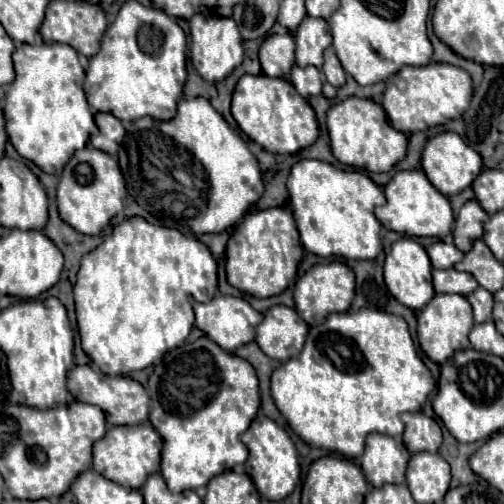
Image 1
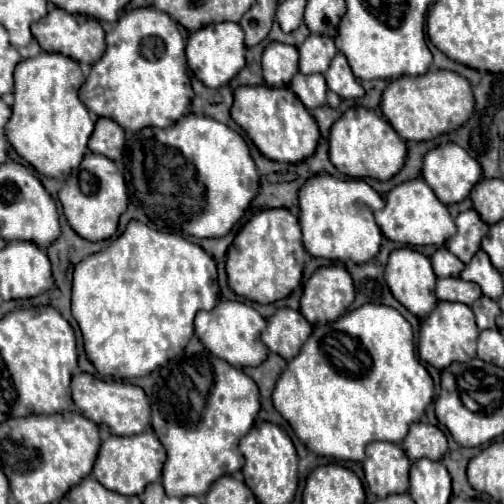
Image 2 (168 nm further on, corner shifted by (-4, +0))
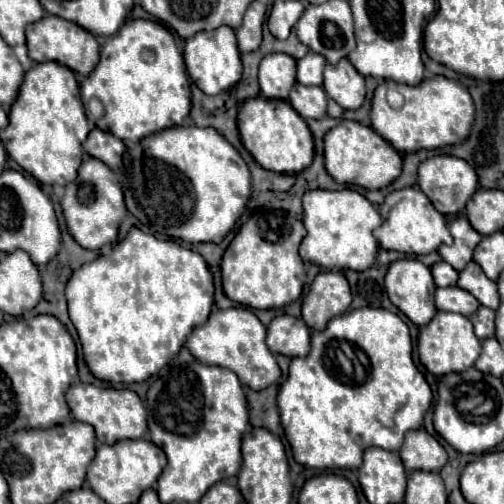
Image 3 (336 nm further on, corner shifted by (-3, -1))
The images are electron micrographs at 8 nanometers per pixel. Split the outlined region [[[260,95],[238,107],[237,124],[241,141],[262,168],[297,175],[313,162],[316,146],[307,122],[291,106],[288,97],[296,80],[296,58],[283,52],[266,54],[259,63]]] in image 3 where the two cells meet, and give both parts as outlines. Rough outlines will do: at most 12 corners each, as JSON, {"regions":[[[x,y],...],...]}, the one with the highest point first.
{"regions":[[[266,54],[259,63],[260,95],[288,99],[296,58]],[[288,99],[240,103],[241,141],[262,168],[313,162],[307,122]]]}

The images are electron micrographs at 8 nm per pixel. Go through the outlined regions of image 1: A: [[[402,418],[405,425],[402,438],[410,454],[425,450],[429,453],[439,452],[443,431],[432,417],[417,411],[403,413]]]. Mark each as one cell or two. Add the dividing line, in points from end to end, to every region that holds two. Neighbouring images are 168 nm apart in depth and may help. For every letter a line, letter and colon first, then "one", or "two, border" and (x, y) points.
A: one

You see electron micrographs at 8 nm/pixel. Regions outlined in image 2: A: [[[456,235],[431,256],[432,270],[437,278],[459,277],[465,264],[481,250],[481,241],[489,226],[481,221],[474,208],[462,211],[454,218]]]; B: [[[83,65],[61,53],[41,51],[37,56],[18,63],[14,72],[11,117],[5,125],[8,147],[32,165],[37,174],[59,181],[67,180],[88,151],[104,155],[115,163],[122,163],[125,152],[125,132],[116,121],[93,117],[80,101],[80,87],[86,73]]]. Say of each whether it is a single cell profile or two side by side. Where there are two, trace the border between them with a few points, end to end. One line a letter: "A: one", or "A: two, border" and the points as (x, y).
A: two, border (444, 247), (454, 254), (464, 264)
B: two, border (95, 119), (86, 144), (88, 150)

